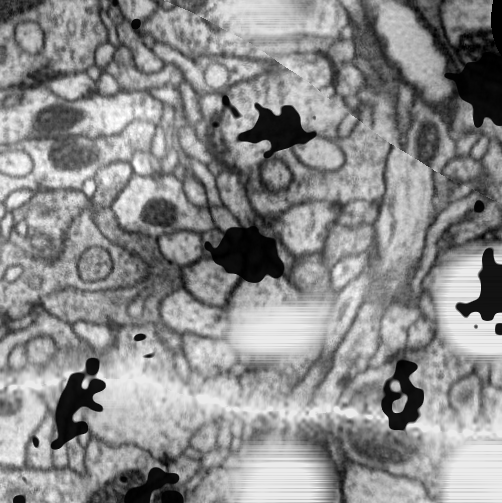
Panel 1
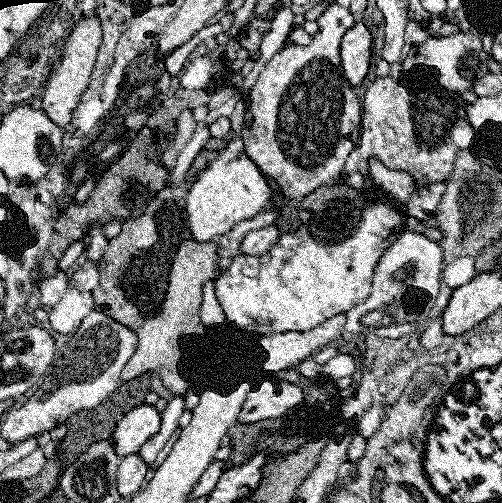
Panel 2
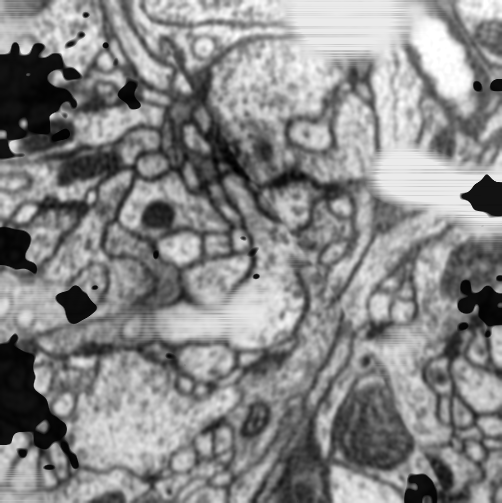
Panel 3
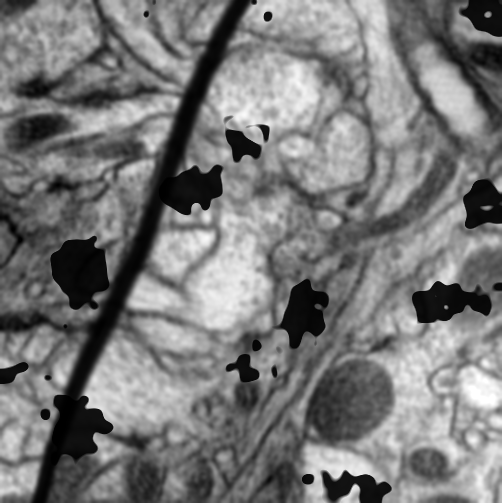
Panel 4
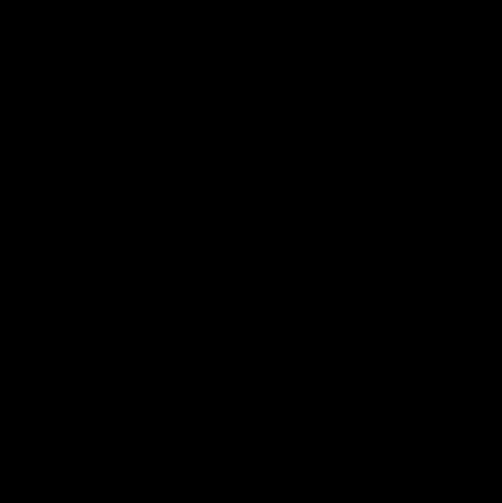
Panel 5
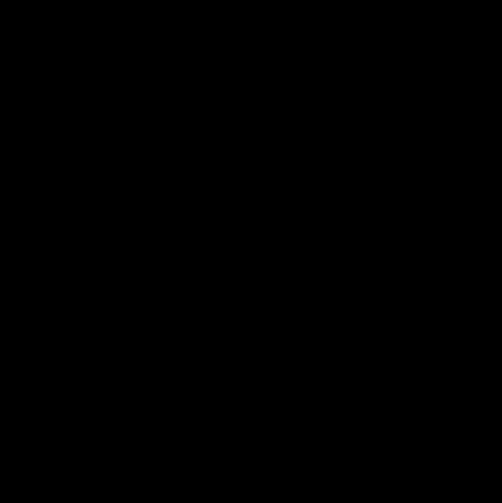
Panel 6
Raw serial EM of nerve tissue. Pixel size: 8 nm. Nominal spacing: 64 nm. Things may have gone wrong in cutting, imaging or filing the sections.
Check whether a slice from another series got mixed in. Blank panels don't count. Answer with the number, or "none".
2

